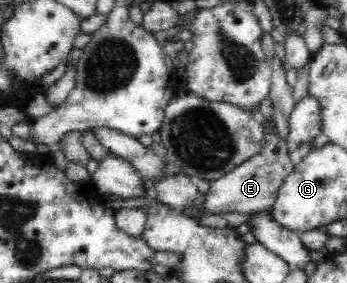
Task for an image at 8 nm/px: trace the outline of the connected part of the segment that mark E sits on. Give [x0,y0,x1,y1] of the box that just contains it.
[182,137,294,222]

